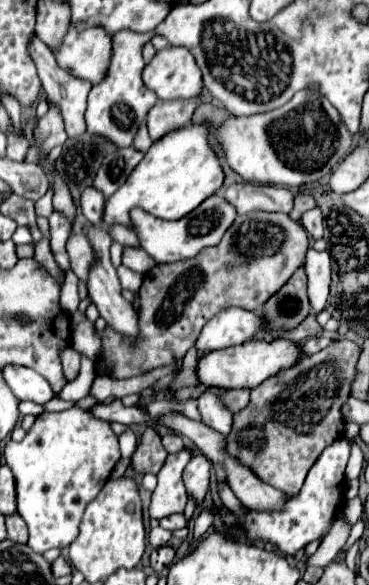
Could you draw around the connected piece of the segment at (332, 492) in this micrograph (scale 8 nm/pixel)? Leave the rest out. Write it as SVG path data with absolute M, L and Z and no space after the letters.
M334 441L312 465L298 497L290 497L286 509L280 513L248 511L248 517L240 517L240 525L246 531L248 541L270 541L280 547L282 553L296 553L312 539L318 539L328 527L342 499L342 475L350 457L348 441Z

